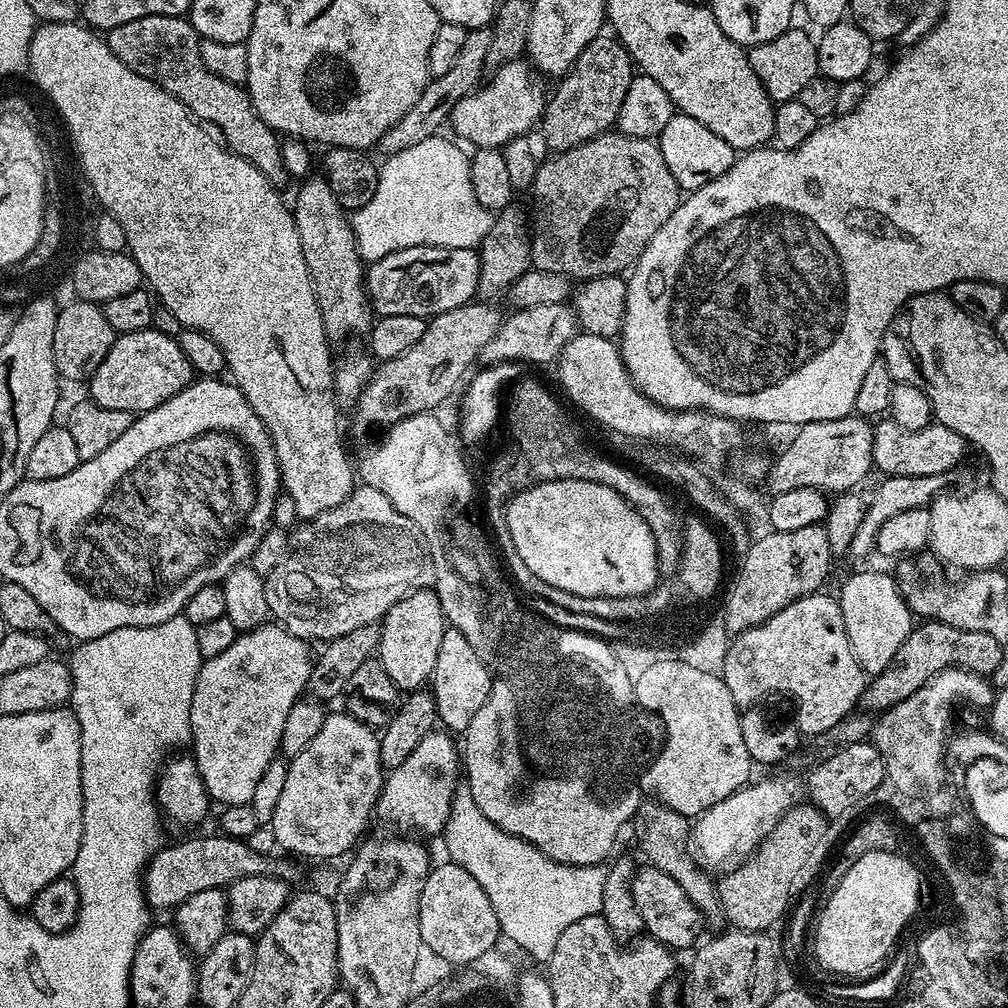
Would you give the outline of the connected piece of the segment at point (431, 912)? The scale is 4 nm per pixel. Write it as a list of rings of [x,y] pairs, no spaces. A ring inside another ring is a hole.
[[[443,863],[429,871],[422,886],[420,942],[434,950],[445,965],[472,966],[477,958],[496,946],[501,939],[498,914],[494,914],[494,906],[490,906],[486,890],[482,890],[482,886],[478,886],[478,882],[474,882],[474,878],[470,878],[462,866]]]

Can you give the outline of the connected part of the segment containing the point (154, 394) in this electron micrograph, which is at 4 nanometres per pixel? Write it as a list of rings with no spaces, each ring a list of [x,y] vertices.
[[[151,327],[117,335],[110,346],[110,354],[102,358],[102,366],[98,366],[87,381],[87,395],[92,401],[98,406],[106,406],[106,410],[139,414],[162,406],[162,402],[174,398],[174,394],[192,383],[194,373],[186,354],[182,354],[179,339],[156,331],[155,327]]]

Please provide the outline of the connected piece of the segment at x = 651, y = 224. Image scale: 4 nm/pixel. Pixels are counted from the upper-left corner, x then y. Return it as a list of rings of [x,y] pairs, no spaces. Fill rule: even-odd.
[[[609,130],[594,138],[584,140],[570,150],[557,152],[549,157],[549,160],[541,159],[539,161],[536,180],[530,189],[531,195],[536,195],[536,218],[534,214],[534,219],[530,224],[531,267],[538,271],[566,276],[576,282],[593,280],[599,276],[619,276],[627,273],[640,259],[642,250],[646,250],[650,238],[654,238],[654,234],[658,234],[662,222],[666,222],[666,218],[670,218],[670,214],[674,214],[674,210],[682,199],[682,190],[678,186],[678,182],[674,182],[674,174],[670,174],[670,166],[666,166],[666,158],[662,158],[659,143],[656,140],[647,140],[646,138],[630,138],[621,132]]]

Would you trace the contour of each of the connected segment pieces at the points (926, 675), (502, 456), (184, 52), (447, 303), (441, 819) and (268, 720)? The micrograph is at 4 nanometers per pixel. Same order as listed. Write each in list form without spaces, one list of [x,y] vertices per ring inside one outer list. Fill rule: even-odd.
[[[939,619],[917,623],[902,650],[894,654],[894,662],[890,662],[890,666],[886,666],[882,674],[867,681],[862,697],[863,707],[872,714],[884,713],[904,699],[910,698],[940,672],[950,668],[960,668],[985,678],[991,677],[992,672],[998,670],[998,666],[1006,658],[1004,648],[1001,640],[990,634],[955,628],[940,623]]]
[[[528,378],[519,379],[511,387],[510,398],[507,397],[504,420],[508,422],[508,434],[514,448],[506,448],[497,454],[492,460],[492,465],[488,468],[488,481],[484,484],[484,492],[488,495],[488,500],[494,507],[503,509],[506,498],[517,495],[526,488],[532,488],[536,484],[541,484],[547,480],[585,480],[586,482],[598,482],[602,486],[610,486],[624,499],[650,526],[654,534],[656,543],[656,553],[660,555],[661,561],[677,562],[682,558],[684,525],[682,516],[676,513],[676,508],[647,480],[644,476],[639,476],[636,472],[631,472],[624,464],[615,464],[612,460],[607,460],[604,456],[586,446],[579,426],[566,414],[559,402],[552,396],[551,392],[538,381]]]
[[[150,14],[107,29],[106,39],[114,58],[118,58],[122,66],[162,86],[162,90],[178,98],[178,102],[182,102],[182,106],[201,121],[213,120],[217,128],[215,131],[222,137],[223,143],[237,156],[258,166],[271,184],[280,186],[283,180],[289,179],[280,153],[281,137],[269,124],[262,122],[254,110],[252,99],[241,85],[218,78],[218,74],[205,66],[200,53],[201,38],[191,20],[184,16]]]
[[[410,246],[398,250],[394,254],[386,254],[386,258],[371,261],[366,268],[366,287],[368,290],[368,300],[372,303],[372,311],[377,317],[389,316],[390,314],[414,314],[415,316],[423,316],[431,318],[433,316],[441,316],[446,314],[446,310],[454,310],[463,304],[471,304],[477,299],[479,290],[479,274],[480,274],[480,253],[474,248],[447,248],[446,246]]]
[[[444,730],[429,732],[426,738],[422,738],[422,742],[418,742],[418,746],[414,746],[410,758],[406,758],[402,766],[391,769],[385,775],[384,788],[376,803],[377,817],[381,816],[386,823],[393,824],[396,827],[393,829],[408,834],[439,837],[443,833],[450,818],[452,799],[458,791],[456,775],[459,777],[462,772],[462,756],[457,741],[455,744],[451,739],[455,740]]]
[[[265,622],[249,632],[239,633],[235,642],[222,650],[222,654],[201,663],[194,698],[190,702],[190,752],[202,774],[209,797],[215,803],[217,800],[220,806],[251,804],[258,781],[262,774],[266,774],[266,766],[277,759],[286,714],[290,714],[296,701],[305,695],[312,673],[314,652],[308,648],[311,648],[309,641],[299,640],[279,623]]]

